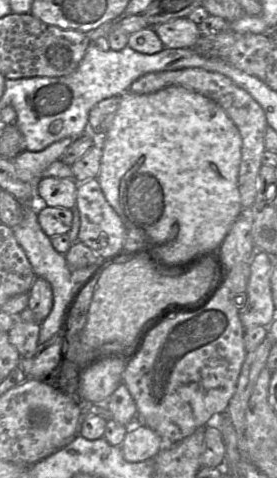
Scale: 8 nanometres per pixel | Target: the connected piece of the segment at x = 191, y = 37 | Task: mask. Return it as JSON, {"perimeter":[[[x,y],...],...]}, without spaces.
{"perimeter":[[[187,17],[152,26],[166,48],[193,48],[201,36],[198,25]]]}

